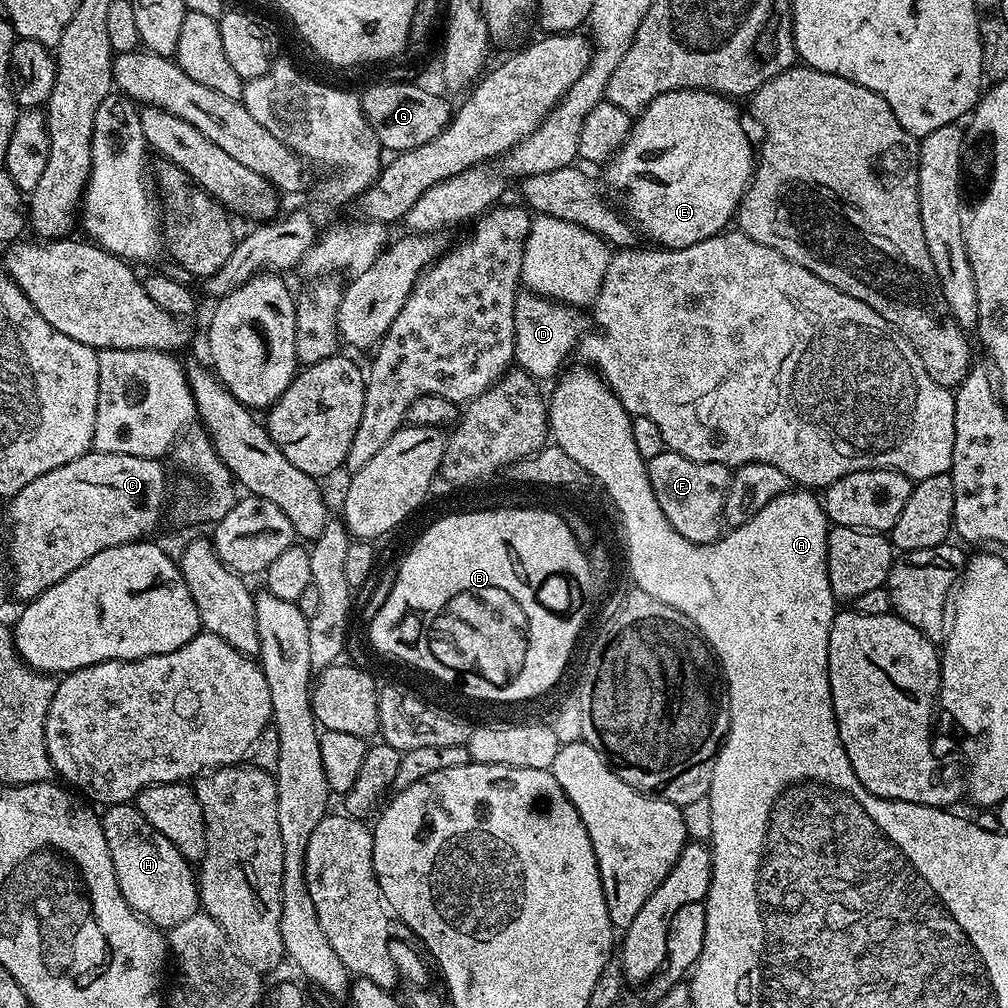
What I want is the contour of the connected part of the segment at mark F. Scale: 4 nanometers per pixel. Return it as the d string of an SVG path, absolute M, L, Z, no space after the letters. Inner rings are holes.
M667 450L646 463L654 498L658 498L658 506L662 506L666 522L670 522L670 526L674 526L674 530L678 530L678 534L682 534L682 538L686 538L691 544L703 546L719 540L730 479L728 465L694 462L682 454Z

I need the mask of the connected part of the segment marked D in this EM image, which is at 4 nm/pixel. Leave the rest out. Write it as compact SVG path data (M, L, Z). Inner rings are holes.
M519 293L514 312L514 362L537 381L545 382L550 377L553 379L561 371L562 361L571 351L575 351L591 326L591 315L585 309L552 301L535 293Z

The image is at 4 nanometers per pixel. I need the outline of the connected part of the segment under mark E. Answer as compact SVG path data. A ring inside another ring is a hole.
M683 88L682 90L674 90L667 92L661 96L655 96L645 108L632 121L632 129L628 131L628 137L622 147L616 151L616 155L607 161L606 167L603 169L603 183L608 183L607 191L609 193L617 192L621 196L619 207L622 209L623 215L637 229L640 228L649 236L653 245L659 246L665 250L673 248L685 248L686 246L694 246L698 242L702 242L711 236L717 236L725 231L733 223L737 208L740 207L740 200L744 196L744 192L748 189L748 185L752 183L752 174L756 170L758 163L758 152L754 147L754 140L748 137L748 132L744 129L744 124L740 121L740 112L736 109L737 101L727 96L722 96L718 92L707 92L704 88Z

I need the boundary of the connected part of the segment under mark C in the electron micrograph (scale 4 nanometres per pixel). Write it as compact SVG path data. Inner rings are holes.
M93 450L22 486L22 490L7 501L8 520L12 523L7 561L10 565L11 595L17 596L20 602L37 600L42 593L50 590L50 586L62 582L66 574L78 570L82 562L90 562L94 554L151 537L148 535L159 526L160 515L166 512L164 499L168 496L168 476L160 463L159 459L151 460L134 454Z

